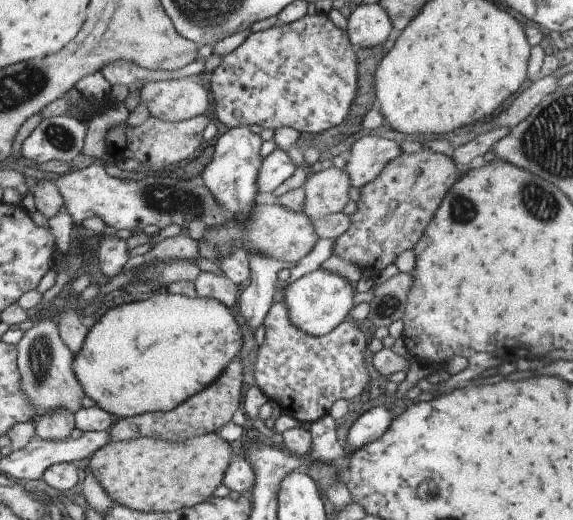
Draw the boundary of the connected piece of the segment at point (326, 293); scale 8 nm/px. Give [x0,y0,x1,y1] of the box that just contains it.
[282,268,356,337]

